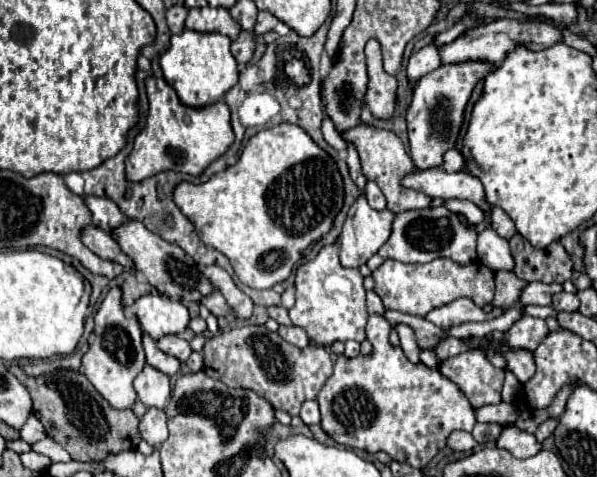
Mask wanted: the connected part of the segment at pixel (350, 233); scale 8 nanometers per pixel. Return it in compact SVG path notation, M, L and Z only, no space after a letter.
M360 196L348 212L342 234L338 238L340 262L346 268L360 268L388 240L394 214L390 210L374 210Z

